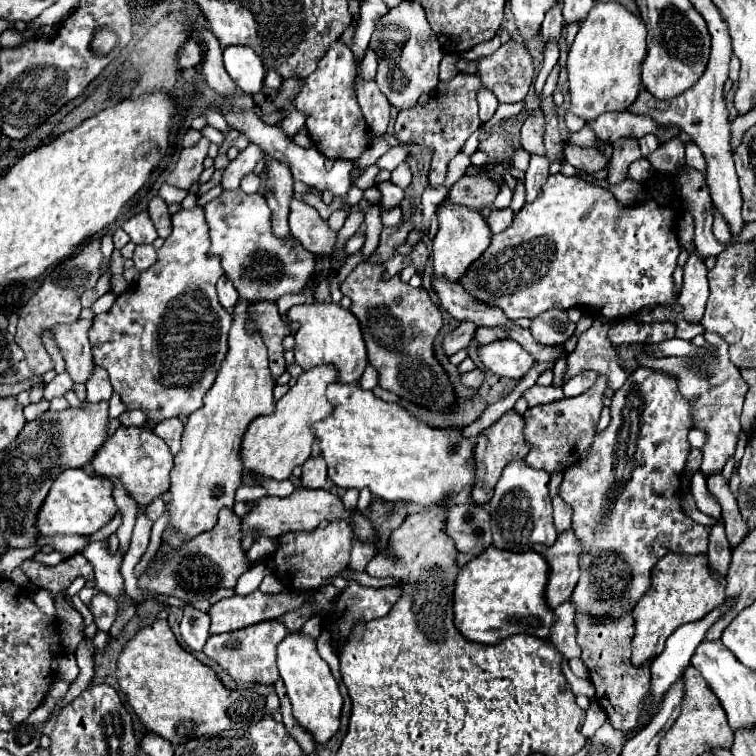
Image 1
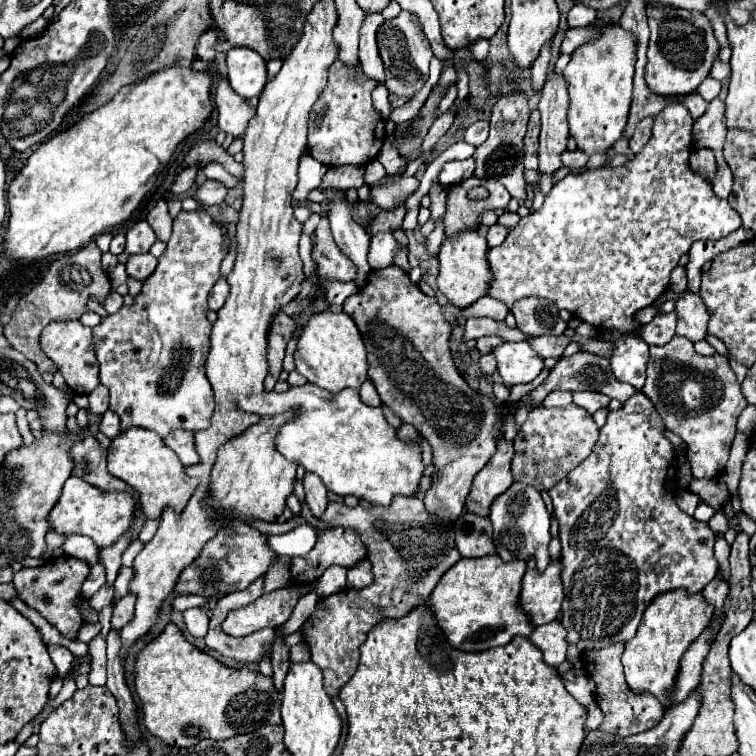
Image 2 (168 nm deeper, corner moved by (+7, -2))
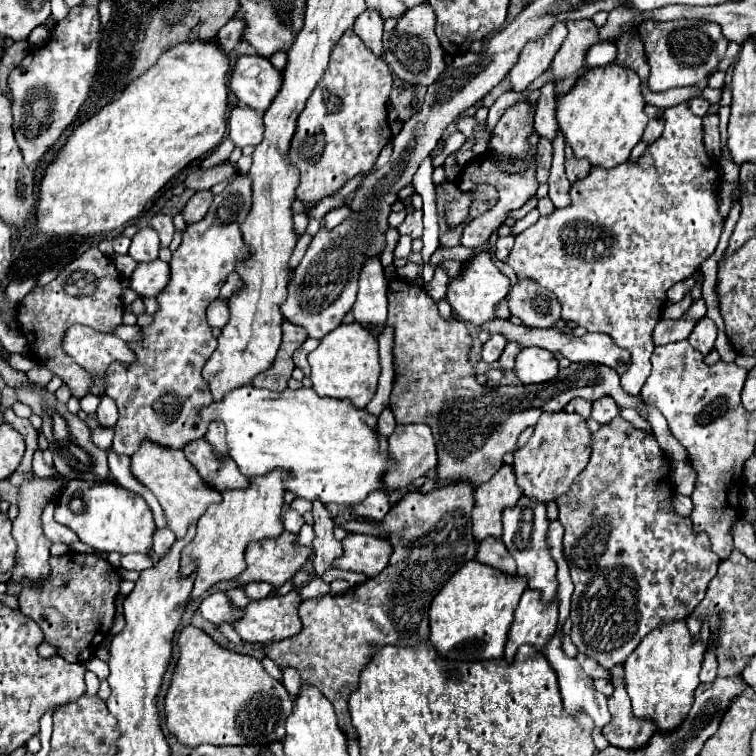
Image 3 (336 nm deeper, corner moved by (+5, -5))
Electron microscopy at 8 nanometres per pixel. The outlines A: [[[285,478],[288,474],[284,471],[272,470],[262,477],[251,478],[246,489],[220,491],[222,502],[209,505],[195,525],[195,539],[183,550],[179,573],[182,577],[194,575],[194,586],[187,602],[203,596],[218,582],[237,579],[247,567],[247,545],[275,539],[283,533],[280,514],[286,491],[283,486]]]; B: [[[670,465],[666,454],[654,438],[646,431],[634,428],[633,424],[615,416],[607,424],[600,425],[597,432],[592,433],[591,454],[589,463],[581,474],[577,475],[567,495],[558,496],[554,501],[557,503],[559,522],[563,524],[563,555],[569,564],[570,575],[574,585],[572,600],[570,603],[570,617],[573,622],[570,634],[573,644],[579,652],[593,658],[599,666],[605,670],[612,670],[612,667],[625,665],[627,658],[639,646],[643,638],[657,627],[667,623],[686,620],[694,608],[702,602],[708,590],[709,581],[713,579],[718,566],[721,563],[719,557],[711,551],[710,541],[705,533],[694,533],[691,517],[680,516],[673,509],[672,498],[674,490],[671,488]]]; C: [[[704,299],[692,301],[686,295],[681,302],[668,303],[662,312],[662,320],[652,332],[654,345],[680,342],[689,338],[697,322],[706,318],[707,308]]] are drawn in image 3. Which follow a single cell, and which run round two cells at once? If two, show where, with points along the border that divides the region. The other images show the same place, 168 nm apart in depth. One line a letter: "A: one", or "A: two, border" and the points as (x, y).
A: one
B: one
C: two, border (692, 301), (678, 319), (662, 319)

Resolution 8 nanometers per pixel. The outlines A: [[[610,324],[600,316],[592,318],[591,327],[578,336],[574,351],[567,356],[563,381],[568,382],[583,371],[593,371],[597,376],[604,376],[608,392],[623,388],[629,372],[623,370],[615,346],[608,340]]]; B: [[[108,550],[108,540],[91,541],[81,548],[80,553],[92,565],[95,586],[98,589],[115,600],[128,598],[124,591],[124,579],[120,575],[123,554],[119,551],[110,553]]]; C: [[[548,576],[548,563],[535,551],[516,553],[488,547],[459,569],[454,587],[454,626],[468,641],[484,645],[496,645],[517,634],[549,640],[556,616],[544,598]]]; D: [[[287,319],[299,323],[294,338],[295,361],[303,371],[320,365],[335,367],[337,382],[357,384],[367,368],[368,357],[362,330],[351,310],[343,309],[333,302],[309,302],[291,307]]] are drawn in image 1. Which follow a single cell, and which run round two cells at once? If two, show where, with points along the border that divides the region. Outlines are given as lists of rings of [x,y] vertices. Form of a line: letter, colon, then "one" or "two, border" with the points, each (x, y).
A: one
B: one
C: one
D: one

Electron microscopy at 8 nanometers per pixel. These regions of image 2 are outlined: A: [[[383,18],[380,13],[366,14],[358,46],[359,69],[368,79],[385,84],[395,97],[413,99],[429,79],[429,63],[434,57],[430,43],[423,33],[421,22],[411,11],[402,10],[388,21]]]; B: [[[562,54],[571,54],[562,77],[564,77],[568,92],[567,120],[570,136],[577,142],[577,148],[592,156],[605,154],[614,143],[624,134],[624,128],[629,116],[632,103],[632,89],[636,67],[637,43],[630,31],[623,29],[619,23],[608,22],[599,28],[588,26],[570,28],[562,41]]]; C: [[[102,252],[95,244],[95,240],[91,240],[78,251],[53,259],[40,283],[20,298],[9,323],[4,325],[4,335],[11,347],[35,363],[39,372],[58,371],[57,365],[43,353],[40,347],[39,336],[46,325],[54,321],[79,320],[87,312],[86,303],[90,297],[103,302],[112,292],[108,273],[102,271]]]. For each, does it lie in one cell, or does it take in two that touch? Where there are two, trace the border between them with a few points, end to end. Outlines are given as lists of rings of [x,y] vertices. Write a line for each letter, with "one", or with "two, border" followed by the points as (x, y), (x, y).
A: two, border (384, 20), (378, 26), (375, 36), (378, 55), (383, 63), (384, 78), (382, 82)
B: two, border (599, 29), (595, 37), (583, 42), (570, 53)
C: one

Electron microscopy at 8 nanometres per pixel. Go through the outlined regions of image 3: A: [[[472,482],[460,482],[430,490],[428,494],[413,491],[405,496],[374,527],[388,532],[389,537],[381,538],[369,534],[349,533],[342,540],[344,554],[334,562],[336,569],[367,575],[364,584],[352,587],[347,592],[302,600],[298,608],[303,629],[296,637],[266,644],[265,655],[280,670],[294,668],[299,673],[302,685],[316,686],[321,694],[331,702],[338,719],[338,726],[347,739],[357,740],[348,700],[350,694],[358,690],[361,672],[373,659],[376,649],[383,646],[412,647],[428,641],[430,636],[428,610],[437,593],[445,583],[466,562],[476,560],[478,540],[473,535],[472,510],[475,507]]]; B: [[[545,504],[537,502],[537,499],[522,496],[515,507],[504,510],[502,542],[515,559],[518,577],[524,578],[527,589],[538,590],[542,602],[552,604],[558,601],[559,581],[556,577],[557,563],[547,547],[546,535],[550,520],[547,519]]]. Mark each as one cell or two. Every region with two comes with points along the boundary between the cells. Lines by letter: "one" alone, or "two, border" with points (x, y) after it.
A: two, border (388, 539), (391, 552), (387, 564), (377, 575), (368, 578)
B: one

